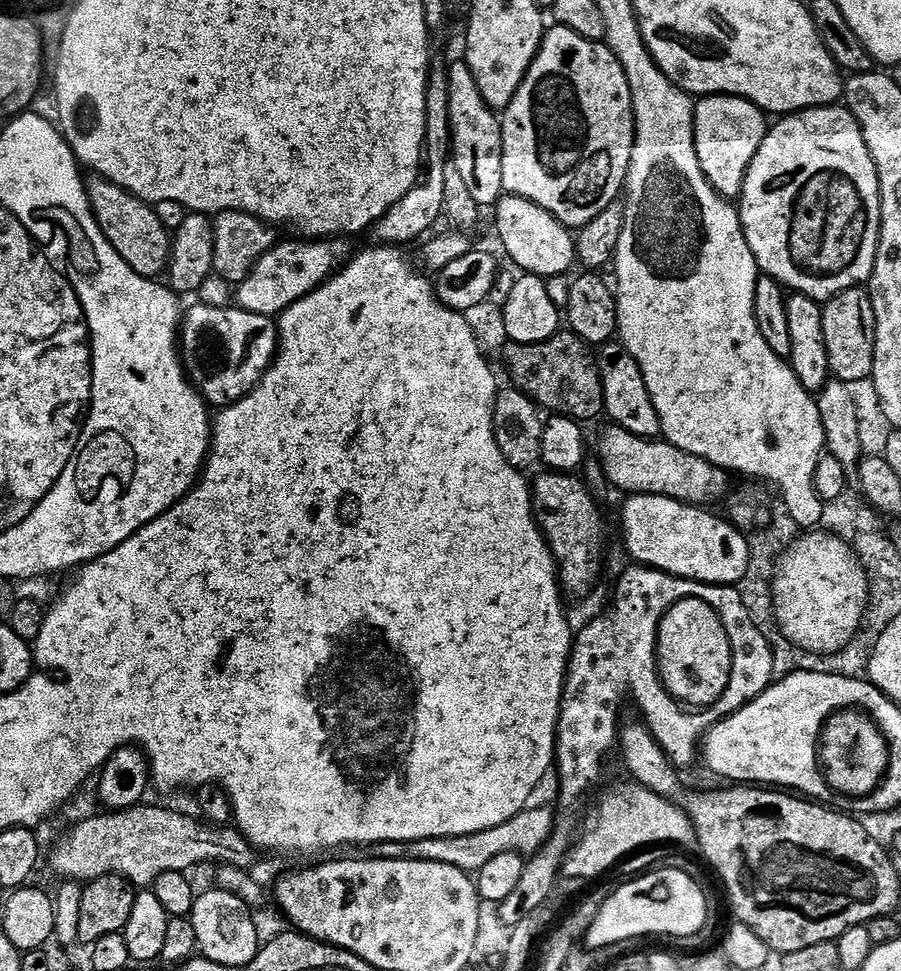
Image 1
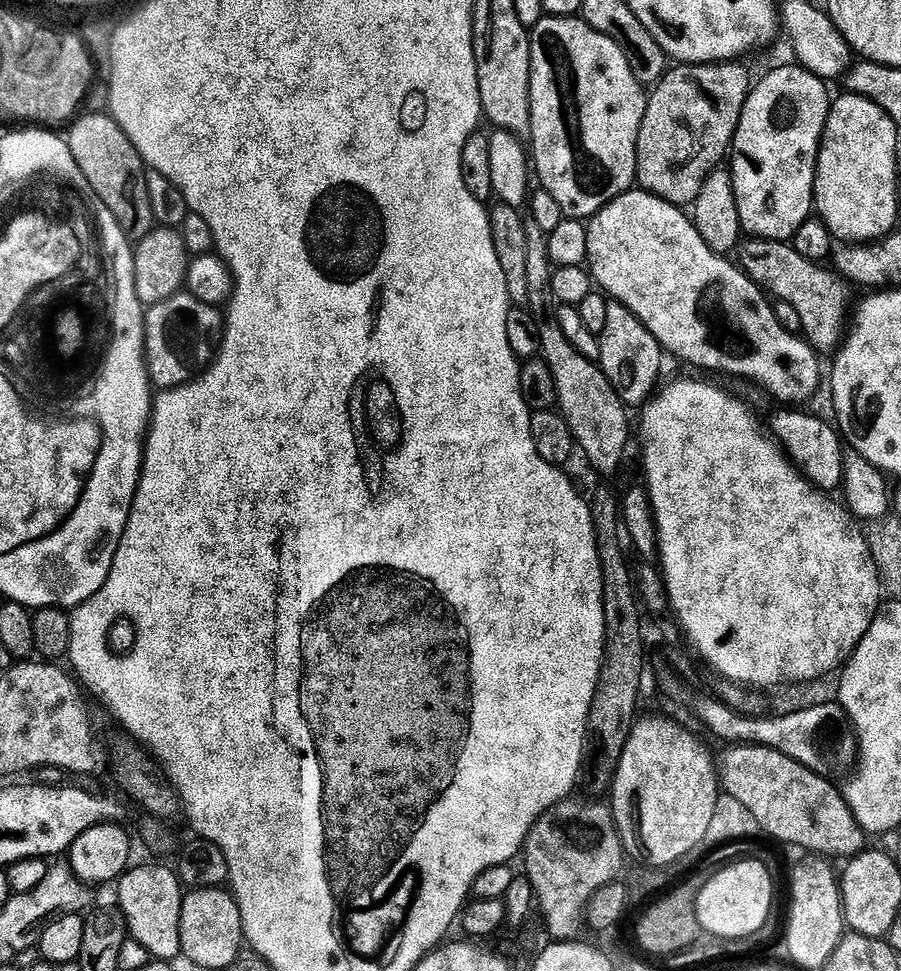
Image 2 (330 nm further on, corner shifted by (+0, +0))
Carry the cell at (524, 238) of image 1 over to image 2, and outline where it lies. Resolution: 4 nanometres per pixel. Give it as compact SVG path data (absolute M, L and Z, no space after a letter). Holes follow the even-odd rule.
M629 190L618 198L614 198L601 212L591 217L587 221L587 226L588 259L586 268L591 273L595 287L615 303L629 308L644 323L646 330L650 330L650 334L659 342L665 353L671 354L673 352L678 359L685 360L686 363L693 364L696 368L705 368L708 372L725 372L728 376L745 376L746 379L761 384L774 399L781 400L784 403L781 405L784 406L807 405L804 403L819 390L821 357L816 349L800 336L782 330L782 322L778 322L773 301L766 295L765 289L761 285L755 284L743 267L736 265L735 268L728 256L719 256L717 252L706 246L706 242L702 242L702 234L698 234L698 230L692 222L691 215L683 207L666 202L643 190Z

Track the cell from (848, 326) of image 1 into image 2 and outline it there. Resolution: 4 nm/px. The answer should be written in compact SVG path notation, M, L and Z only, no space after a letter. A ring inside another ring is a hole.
M752 238L743 245L743 252L742 267L748 277L755 284L767 289L776 300L790 302L790 306L794 306L794 310L798 310L798 318L802 318L804 327L803 339L807 340L817 353L835 353L845 339L846 325L850 320L850 308L848 312L850 285L848 281L835 271L827 272L824 266L817 261L802 258L802 254L795 252L791 243L788 242Z

